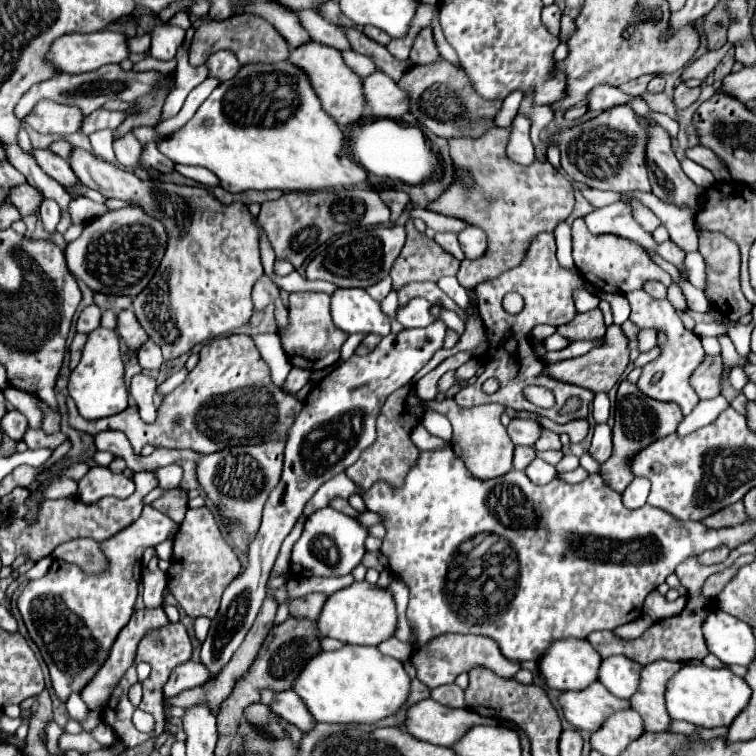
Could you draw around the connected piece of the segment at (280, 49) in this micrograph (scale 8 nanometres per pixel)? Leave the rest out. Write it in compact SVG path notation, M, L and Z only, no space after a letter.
M246 13L244 15L234 15L226 21L206 21L206 23L202 23L196 29L192 45L190 45L190 65L192 67L204 65L204 61L212 53L222 51L222 49L232 51L238 57L240 65L246 65L246 63L280 63L280 61L286 61L288 55L290 55L288 43L280 37L280 33L274 31L272 25L268 25L258 15L246 15Z

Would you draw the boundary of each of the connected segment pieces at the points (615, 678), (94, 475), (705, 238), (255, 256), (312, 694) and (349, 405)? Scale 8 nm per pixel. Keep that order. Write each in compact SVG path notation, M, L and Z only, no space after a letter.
M614 655L602 661L600 679L598 679L612 695L620 699L630 699L640 685L640 663L632 663L632 659L624 659L624 655Z
M96 466L78 482L77 496L85 504L95 503L106 495L126 499L132 493L134 481L126 479L124 475L112 473L108 467Z
M696 227L698 239L700 239L700 253L704 255L706 261L706 275L708 275L708 287L706 287L706 295L720 307L722 313L726 313L730 319L738 321L740 317L744 317L746 313L750 313L752 305L746 301L746 297L740 291L740 253L738 253L738 245L728 239L722 233L710 233L710 231L700 231Z
M74 149L70 157L72 171L76 177L90 189L100 191L106 197L114 199L128 199L134 201L138 207L142 207L148 215L160 219L164 227L168 229L168 247L164 261L160 263L156 275L148 283L148 287L134 297L132 309L142 325L142 329L148 333L148 337L154 339L154 343L162 349L162 355L166 361L172 361L180 357L182 353L188 353L198 343L212 341L216 337L222 337L226 333L232 333L234 329L246 325L252 317L252 287L254 283L264 275L262 261L260 261L260 243L258 243L258 229L254 225L254 215L250 213L248 205L236 201L230 205L222 205L208 189L204 187L188 187L188 185L174 185L164 183L156 179L138 179L134 173L120 169L118 165L106 163L98 159L96 155Z
M344 645L338 651L322 651L308 661L294 683L294 691L304 699L308 711L320 723L372 725L400 711L410 695L412 679L402 663L382 655L376 647Z
M436 319L424 329L404 329L402 333L386 335L368 355L352 355L348 361L332 369L306 397L304 409L288 431L288 441L284 449L284 471L276 489L270 493L270 499L264 507L262 525L256 539L248 551L248 567L244 573L226 587L222 595L222 605L212 621L210 633L202 643L200 661L218 675L222 667L230 661L234 651L244 641L250 631L264 599L266 583L272 571L272 565L278 557L282 541L288 537L292 527L302 515L302 509L308 499L334 475L346 471L366 447L376 439L376 419L388 395L408 383L428 361L442 349L446 337L446 323Z

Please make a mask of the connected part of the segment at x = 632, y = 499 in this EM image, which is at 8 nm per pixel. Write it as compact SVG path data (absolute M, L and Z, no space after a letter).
M636 477L636 479L626 487L626 491L622 493L622 499L624 499L624 503L626 503L630 509L638 509L638 507L646 505L648 491L650 491L650 481L648 481L646 477Z

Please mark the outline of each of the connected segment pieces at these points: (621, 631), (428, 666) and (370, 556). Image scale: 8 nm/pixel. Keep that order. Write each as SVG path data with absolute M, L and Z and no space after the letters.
M642 615L640 619L636 619L636 621L628 623L628 625L616 627L614 633L616 633L620 639L636 639L636 637L640 637L652 623L654 623L654 621L652 621L648 615Z
M440 635L428 645L428 649L426 647L418 649L412 655L412 663L416 665L418 679L426 683L430 689L446 685L446 683L454 683L454 679L460 673L468 671L474 665L488 667L500 677L512 677L520 671L520 663L516 663L514 659L504 659L498 643L486 635Z
M366 553L364 555L364 567L374 567L378 571L388 569L388 557L384 557L382 553Z

